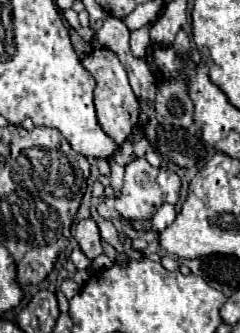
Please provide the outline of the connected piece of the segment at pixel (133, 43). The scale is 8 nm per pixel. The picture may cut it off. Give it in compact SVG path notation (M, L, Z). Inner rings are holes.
M150 26L140 28L140 30L134 30L132 36L130 36L130 50L132 50L132 54L134 54L136 58L144 58L144 54L146 54L146 48L148 48L148 44L150 44L148 30L150 30Z

